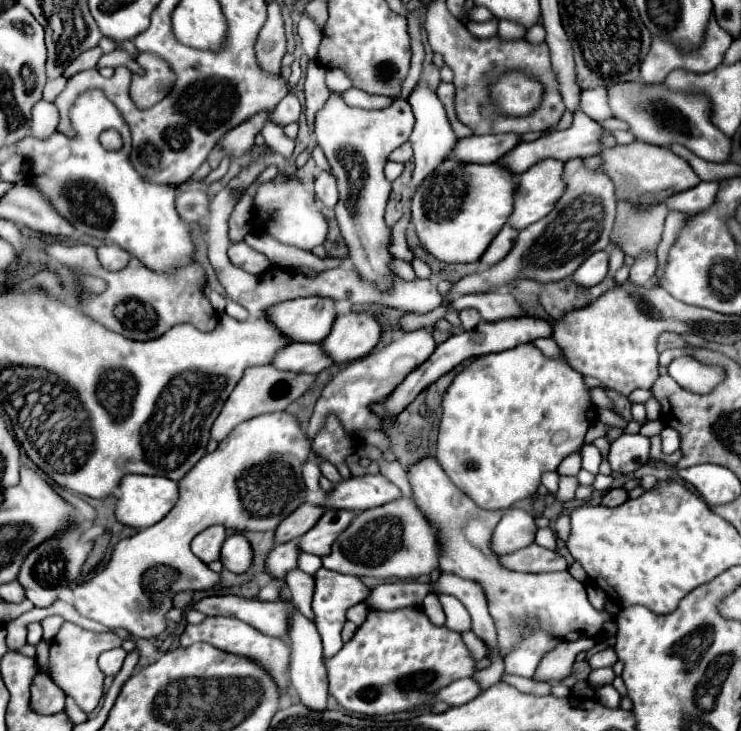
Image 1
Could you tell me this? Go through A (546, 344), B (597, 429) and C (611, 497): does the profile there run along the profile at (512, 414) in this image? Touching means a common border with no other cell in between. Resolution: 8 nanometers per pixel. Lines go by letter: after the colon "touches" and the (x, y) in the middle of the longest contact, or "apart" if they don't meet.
A: touches (544, 354)
B: touches (587, 430)
C: apart

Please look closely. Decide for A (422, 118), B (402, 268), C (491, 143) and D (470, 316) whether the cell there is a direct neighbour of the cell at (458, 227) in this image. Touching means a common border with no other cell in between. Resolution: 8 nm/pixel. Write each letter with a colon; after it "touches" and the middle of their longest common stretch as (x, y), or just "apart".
A: touches (431, 173)
B: apart
C: touches (470, 162)
D: apart

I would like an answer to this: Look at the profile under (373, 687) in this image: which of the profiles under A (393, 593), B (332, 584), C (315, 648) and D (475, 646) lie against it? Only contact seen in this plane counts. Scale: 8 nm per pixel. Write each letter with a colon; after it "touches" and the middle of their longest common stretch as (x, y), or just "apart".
A: touches (396, 609)
B: touches (336, 652)
C: touches (326, 674)
D: touches (467, 648)

